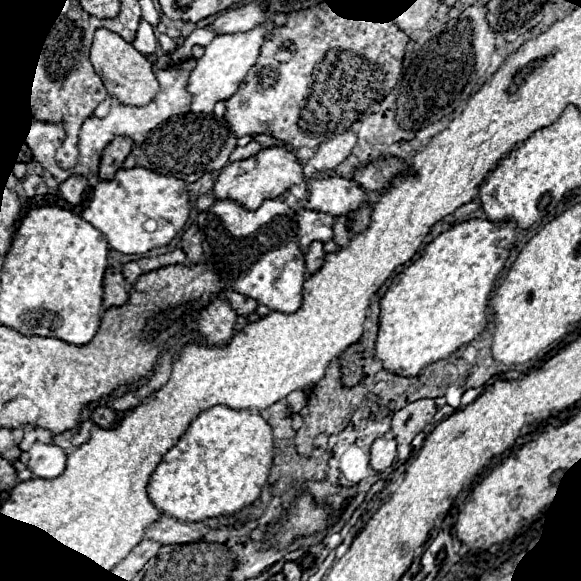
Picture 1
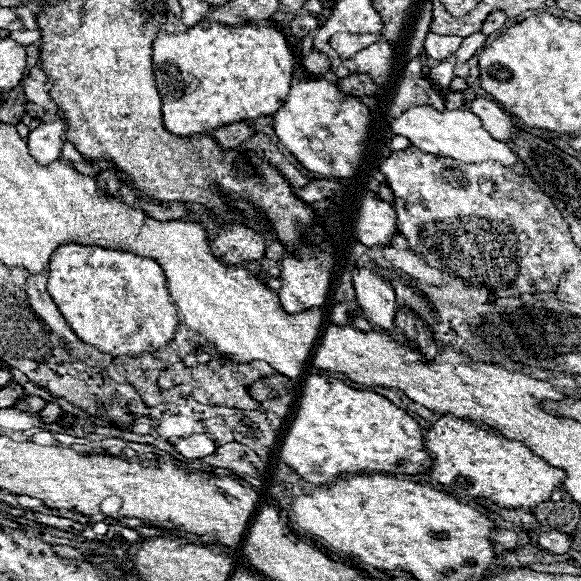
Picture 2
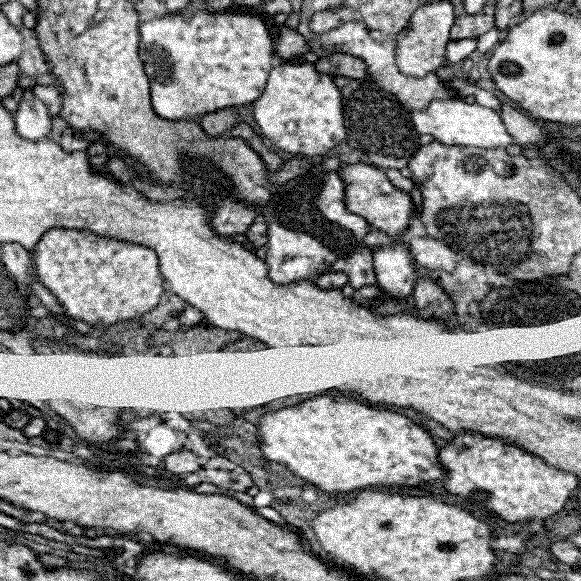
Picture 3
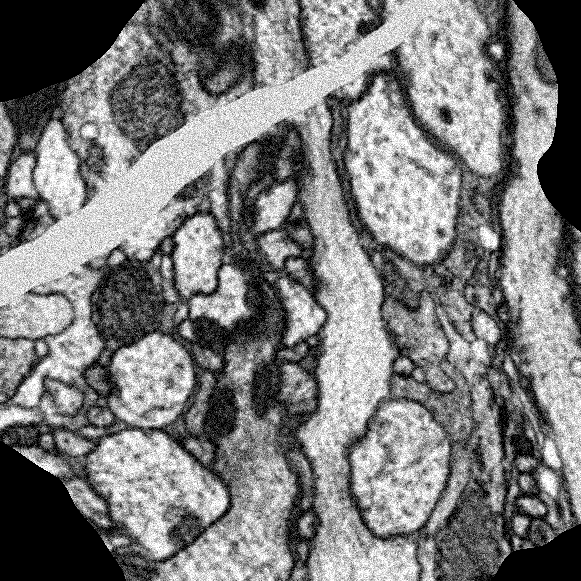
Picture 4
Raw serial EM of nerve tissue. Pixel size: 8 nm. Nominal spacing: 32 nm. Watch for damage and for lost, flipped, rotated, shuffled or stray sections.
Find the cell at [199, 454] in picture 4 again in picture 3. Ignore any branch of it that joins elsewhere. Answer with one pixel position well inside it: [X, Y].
[214, 124]

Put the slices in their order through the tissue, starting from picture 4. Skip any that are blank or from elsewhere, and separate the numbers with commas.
4, 2, 1, 3

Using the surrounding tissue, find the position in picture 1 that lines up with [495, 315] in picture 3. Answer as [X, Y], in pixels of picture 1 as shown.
[413, 120]

